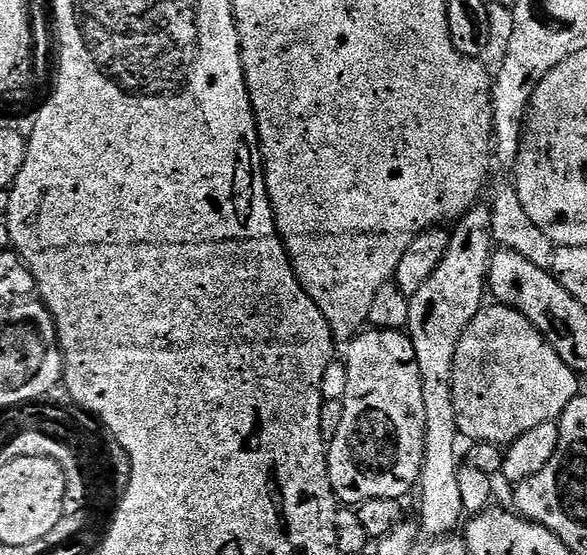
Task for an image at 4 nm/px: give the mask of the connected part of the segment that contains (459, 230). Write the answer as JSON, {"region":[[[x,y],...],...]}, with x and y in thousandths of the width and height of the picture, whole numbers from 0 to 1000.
{"region":[[[819,375],[801,377],[770,407],[767,441],[755,470],[743,481],[739,494],[721,510],[721,517],[702,528],[697,537],[700,568],[693,598],[707,625],[721,683],[721,728],[727,733],[724,832],[717,843],[714,868],[716,966],[724,971],[750,971],[777,962],[787,944],[785,932],[794,930],[782,879],[785,838],[782,829],[779,831],[782,782],[772,717],[772,663],[775,632],[789,596],[796,596],[796,589],[830,542],[833,470],[843,454],[843,436],[840,386],[831,375]]]}

